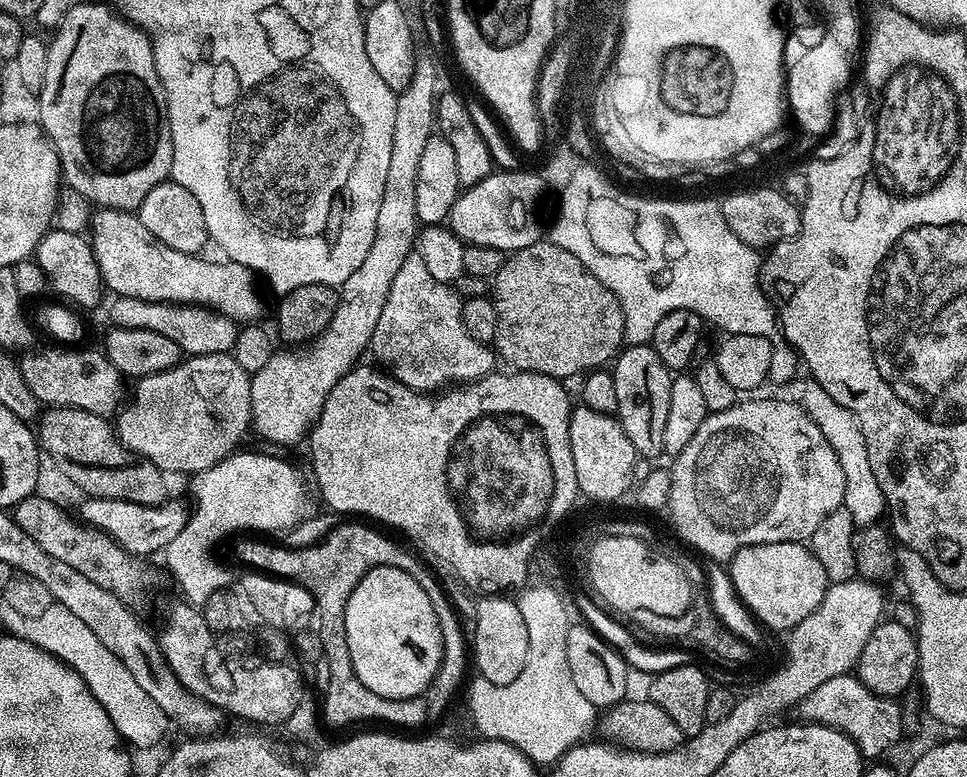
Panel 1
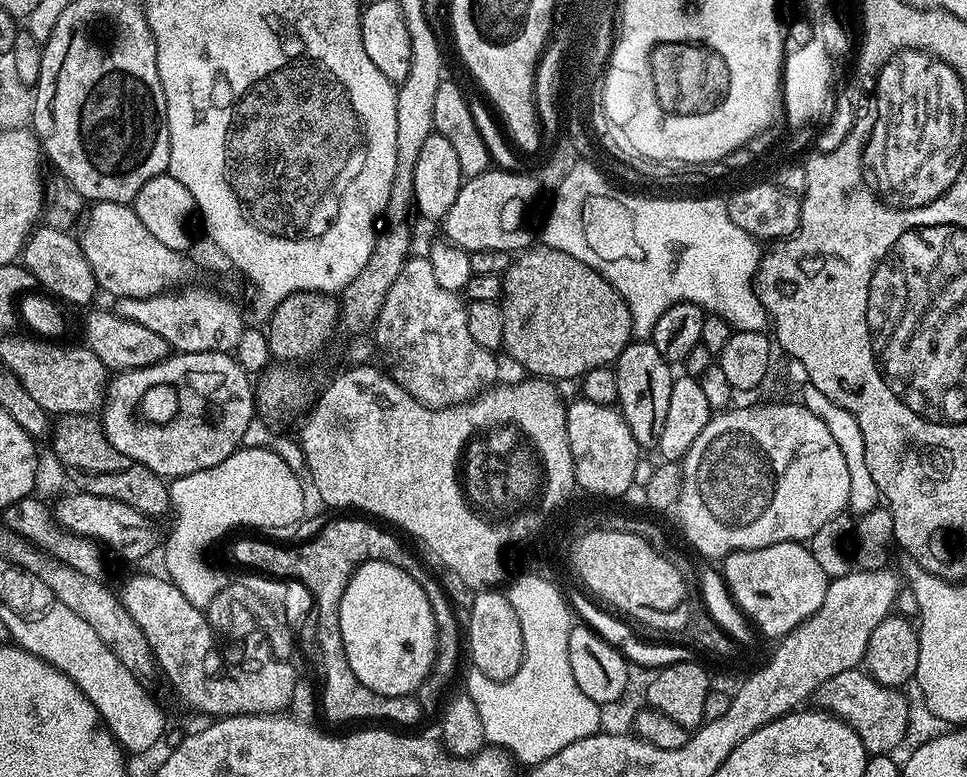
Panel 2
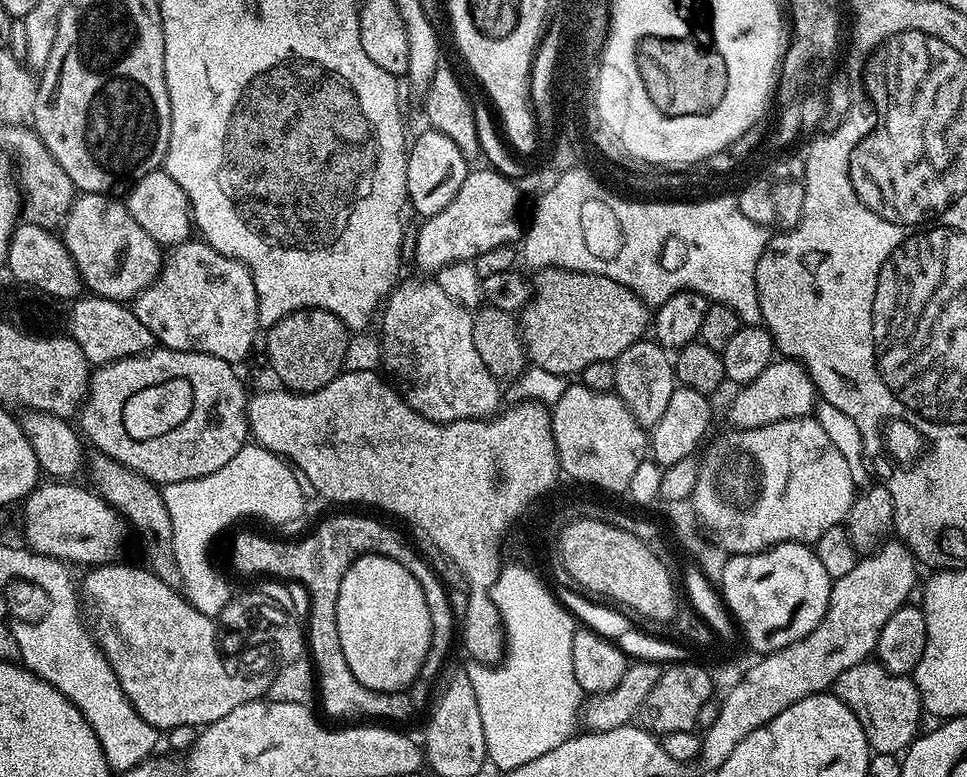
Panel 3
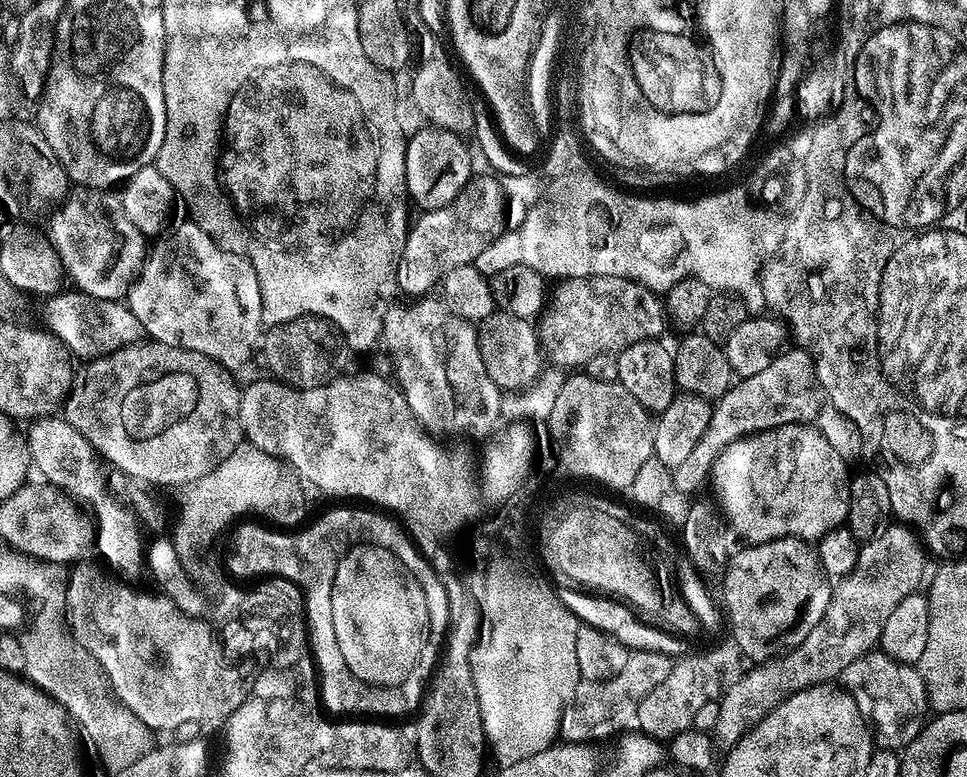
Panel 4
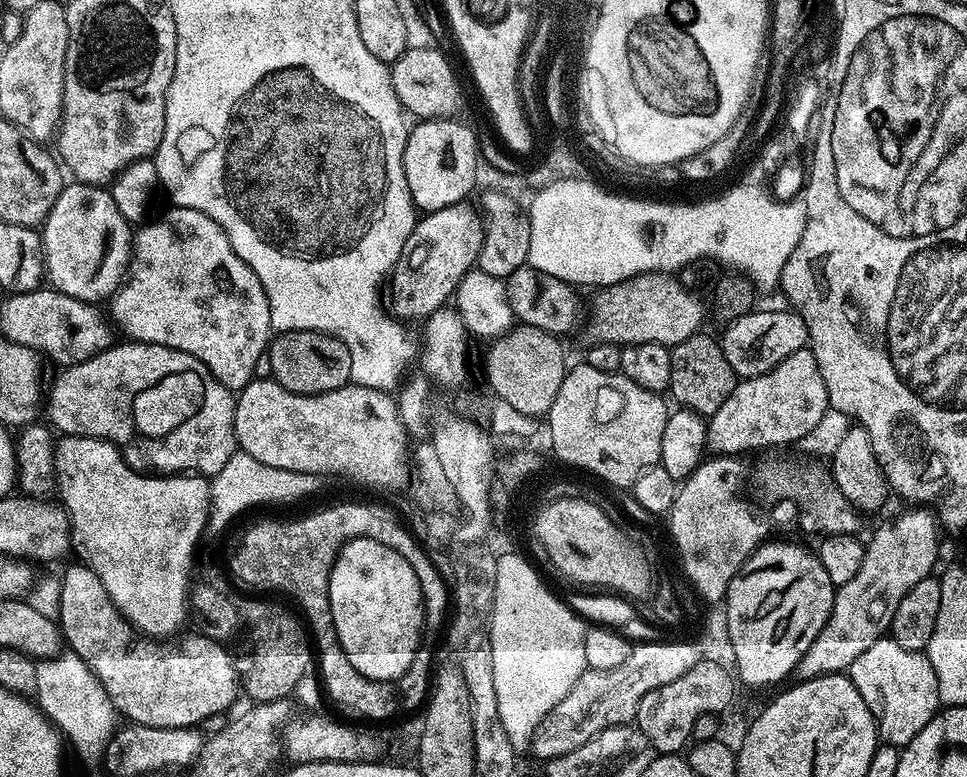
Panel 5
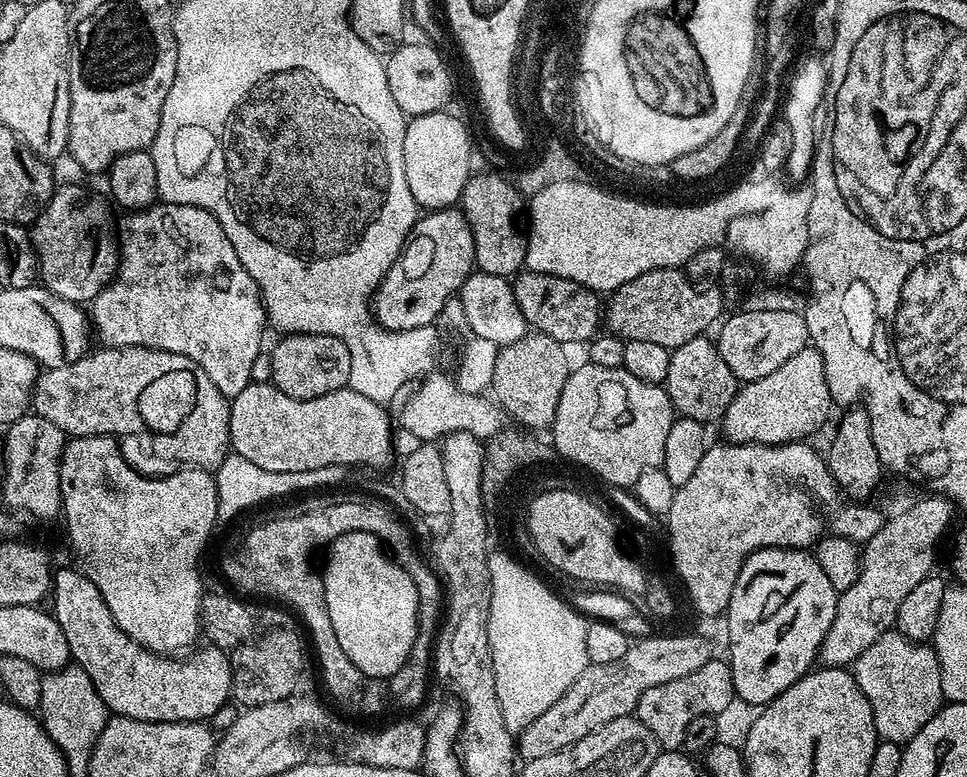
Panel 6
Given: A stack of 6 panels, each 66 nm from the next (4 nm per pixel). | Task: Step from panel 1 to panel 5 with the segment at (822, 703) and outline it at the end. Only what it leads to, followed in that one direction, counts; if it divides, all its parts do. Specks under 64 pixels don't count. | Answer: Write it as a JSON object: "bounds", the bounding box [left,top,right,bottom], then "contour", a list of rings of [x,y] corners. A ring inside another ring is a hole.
{"bounds":[846,638,942,746],"contour":[[[885,638],[874,642],[870,650],[858,654],[854,662],[846,669],[846,674],[858,686],[870,714],[876,719],[879,739],[885,744],[903,746],[941,711],[942,705],[938,694],[938,678],[934,666],[930,666],[924,652],[902,650],[898,642]]]}

